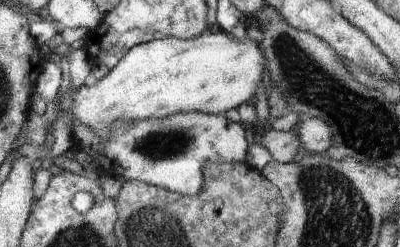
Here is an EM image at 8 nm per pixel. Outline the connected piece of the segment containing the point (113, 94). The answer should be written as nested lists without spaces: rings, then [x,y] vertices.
[[[218,27],[207,29],[203,34],[189,40],[167,37],[155,39],[133,47],[112,68],[106,76],[99,80],[90,80],[83,88],[73,92],[70,108],[73,126],[75,120],[89,126],[97,136],[109,136],[109,128],[115,120],[139,122],[149,118],[169,118],[179,112],[202,112],[203,114],[223,115],[243,102],[253,101],[255,88],[261,86],[265,56],[256,40],[247,37],[237,40],[231,34]]]

